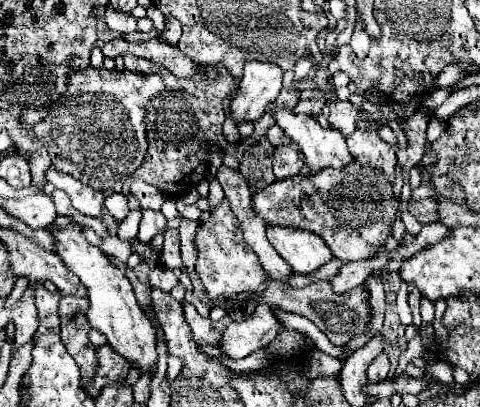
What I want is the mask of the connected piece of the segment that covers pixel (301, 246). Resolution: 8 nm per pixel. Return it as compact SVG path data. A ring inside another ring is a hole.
M267 225L267 239L293 271L301 275L309 275L333 259L321 237L303 229Z

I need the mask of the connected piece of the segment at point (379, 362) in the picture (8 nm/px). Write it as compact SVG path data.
M379 353L367 369L369 381L385 381L389 377L389 359L385 353Z

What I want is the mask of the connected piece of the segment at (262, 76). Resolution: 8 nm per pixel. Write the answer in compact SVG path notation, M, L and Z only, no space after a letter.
M251 61L245 65L245 73L239 81L239 89L231 99L233 123L255 123L265 113L265 107L273 103L283 87L283 71L277 65Z

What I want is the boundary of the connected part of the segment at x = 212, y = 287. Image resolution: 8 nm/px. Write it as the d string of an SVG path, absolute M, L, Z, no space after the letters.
M223 199L215 209L211 209L209 221L199 223L195 233L195 249L197 249L195 271L211 301L215 301L217 297L231 297L243 291L255 291L265 279L265 273L259 267L255 251L243 241L241 225L237 217L231 213L227 199Z

